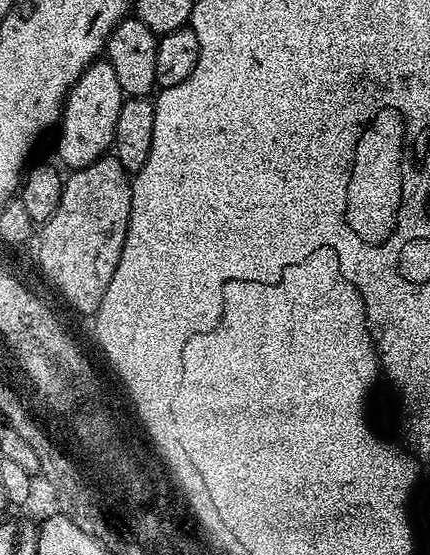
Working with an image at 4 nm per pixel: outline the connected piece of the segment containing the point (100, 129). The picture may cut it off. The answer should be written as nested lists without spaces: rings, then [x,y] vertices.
[[[98,58],[87,66],[87,70],[83,70],[81,77],[69,89],[69,97],[65,99],[63,115],[59,121],[61,133],[57,136],[57,156],[66,164],[66,169],[91,166],[91,162],[112,149],[115,122],[119,122],[119,110],[126,98],[108,59]]]

